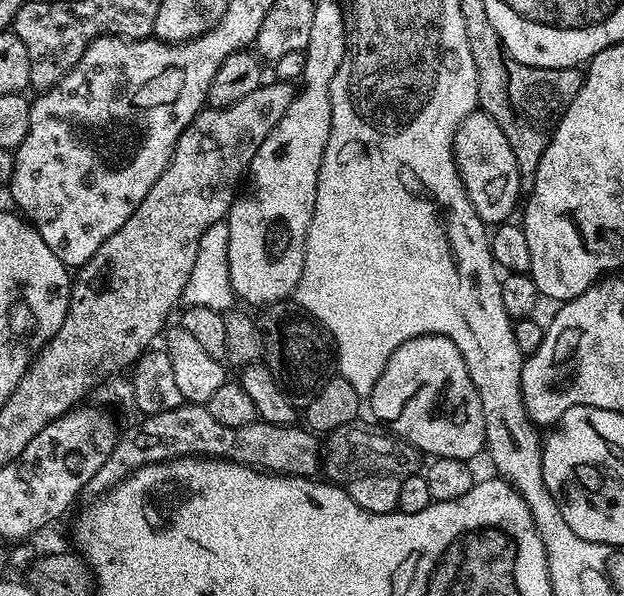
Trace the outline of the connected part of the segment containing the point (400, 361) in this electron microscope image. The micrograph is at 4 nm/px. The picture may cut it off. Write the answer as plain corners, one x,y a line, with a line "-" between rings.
420,334
406,340
388,357
382,376
366,399
375,421
398,438
405,438
433,459
450,457
468,462
485,449
484,409
470,380
462,352
441,334

